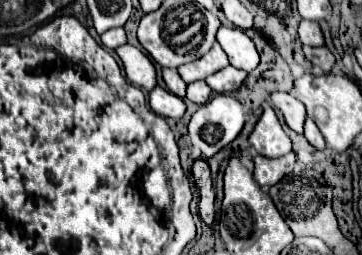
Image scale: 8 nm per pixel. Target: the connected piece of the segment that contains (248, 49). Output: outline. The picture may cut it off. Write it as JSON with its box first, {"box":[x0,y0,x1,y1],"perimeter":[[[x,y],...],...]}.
{"box":[217,26,259,72],"perimeter":[[[221,26],[217,32],[217,42],[229,56],[229,64],[235,68],[241,68],[245,72],[251,72],[259,64],[259,52],[255,50],[255,44],[251,38],[239,30],[239,28],[229,28]]]}

